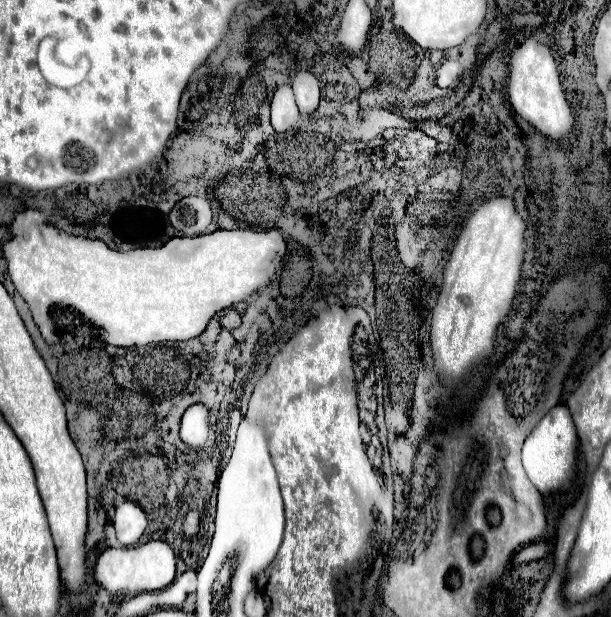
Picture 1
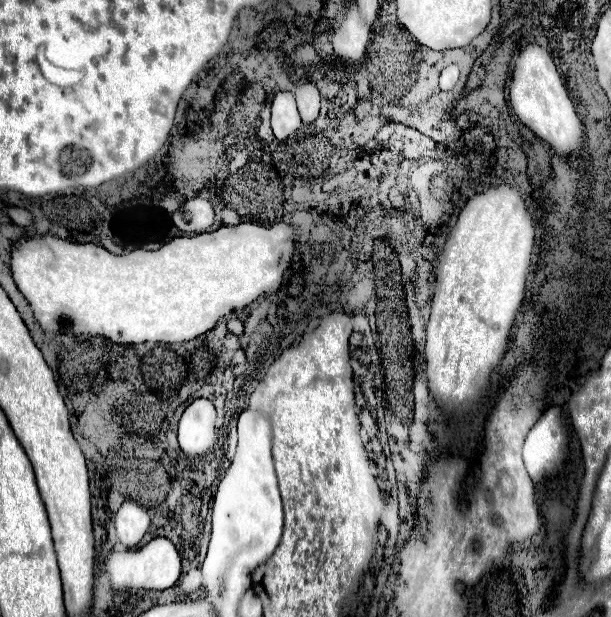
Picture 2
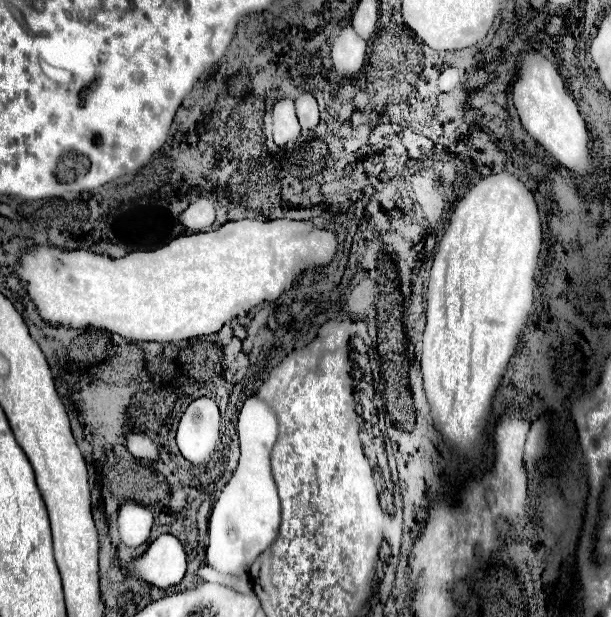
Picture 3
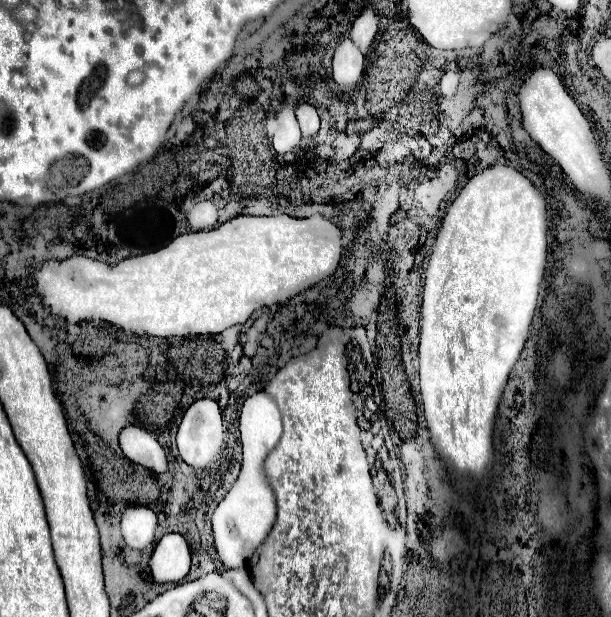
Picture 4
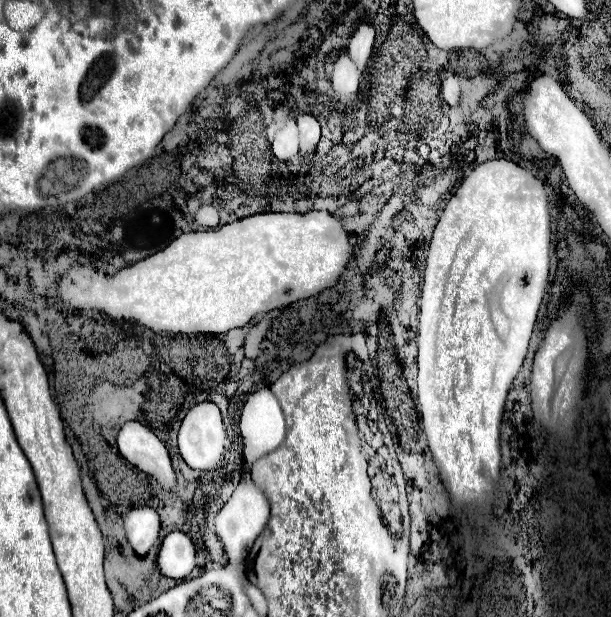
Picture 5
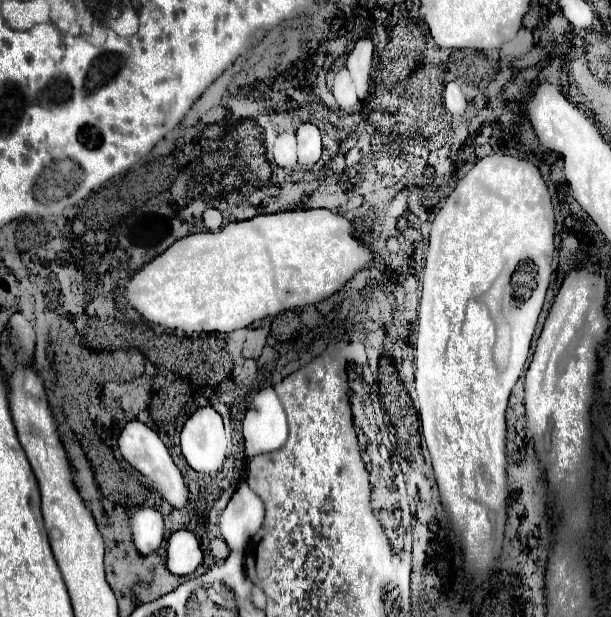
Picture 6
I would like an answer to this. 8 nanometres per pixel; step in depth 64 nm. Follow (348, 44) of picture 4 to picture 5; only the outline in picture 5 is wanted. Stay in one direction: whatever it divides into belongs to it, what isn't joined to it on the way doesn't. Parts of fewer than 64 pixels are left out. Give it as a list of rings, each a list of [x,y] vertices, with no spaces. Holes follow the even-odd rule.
[[[342,50],[338,60],[334,62],[334,72],[332,72],[332,88],[336,92],[336,96],[348,104],[352,100],[356,100],[356,92],[358,92],[358,72],[354,62],[348,56],[348,50]]]

